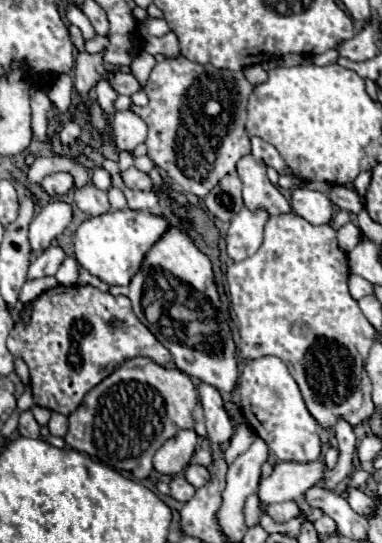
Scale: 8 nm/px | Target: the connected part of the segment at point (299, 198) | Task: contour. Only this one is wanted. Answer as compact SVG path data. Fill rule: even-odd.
M310 188L292 190L292 210L314 226L328 224L332 218L332 202L328 196Z

